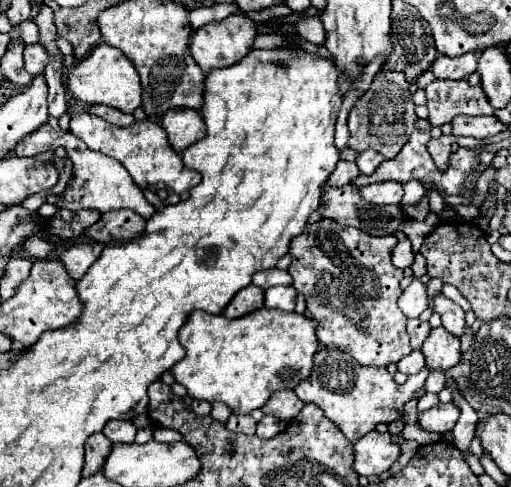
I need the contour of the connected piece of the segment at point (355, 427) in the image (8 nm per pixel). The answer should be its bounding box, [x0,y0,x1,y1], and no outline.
[296,350,428,444]

